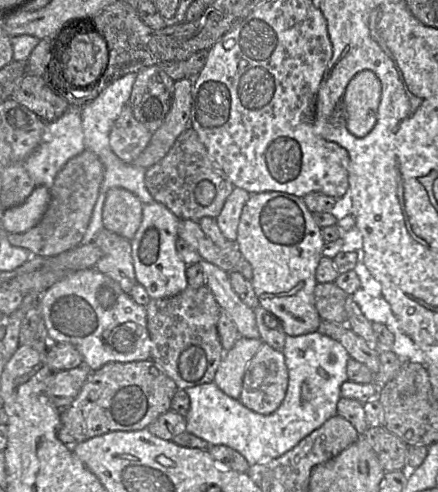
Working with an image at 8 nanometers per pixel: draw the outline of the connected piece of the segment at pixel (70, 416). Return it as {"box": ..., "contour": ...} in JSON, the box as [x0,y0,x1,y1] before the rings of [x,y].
{"box":[58,359,177,450],"contour":[[[151,359],[107,363],[92,371],[73,402],[61,409],[58,438],[73,450],[83,441],[112,431],[136,431],[147,428],[160,415],[171,410],[171,400],[177,390],[175,382]]]}

